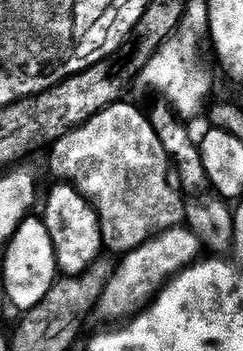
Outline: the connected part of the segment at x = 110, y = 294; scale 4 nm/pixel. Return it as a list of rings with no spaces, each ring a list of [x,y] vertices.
[[[186,226],[170,228],[167,232],[162,232],[161,235],[153,237],[152,240],[146,240],[144,244],[126,253],[116,263],[113,278],[109,278],[109,282],[99,299],[97,316],[99,312],[99,316],[103,320],[119,320],[115,322],[130,321],[132,318],[138,316],[163,291],[163,288],[169,281],[175,279],[184,268],[190,268],[192,264],[200,259],[200,256],[201,245],[197,234],[193,234],[191,229]]]

